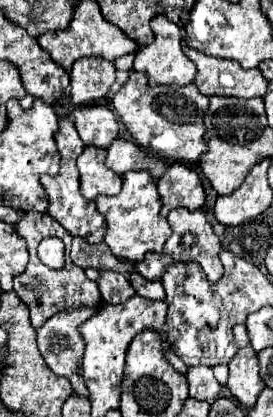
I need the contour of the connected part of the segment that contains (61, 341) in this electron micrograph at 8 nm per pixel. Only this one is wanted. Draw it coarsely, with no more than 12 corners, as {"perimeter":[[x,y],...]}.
{"perimeter":[[97,308],[59,312],[37,330],[53,374],[87,396],[79,374],[83,338],[77,326]]}

